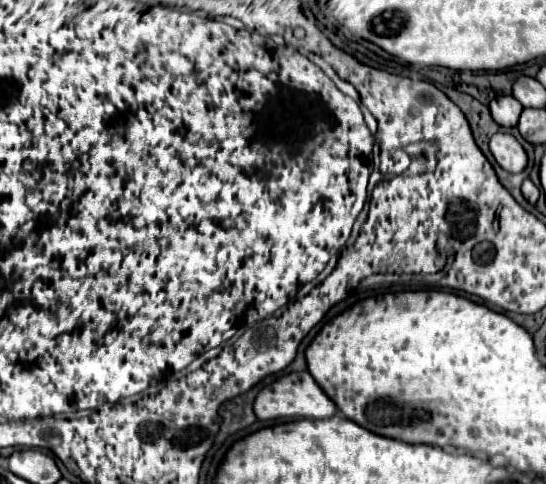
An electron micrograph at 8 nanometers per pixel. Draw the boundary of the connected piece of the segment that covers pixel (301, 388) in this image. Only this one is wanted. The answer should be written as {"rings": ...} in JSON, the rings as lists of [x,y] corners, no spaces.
{"rings":[[[288,373],[280,379],[276,379],[272,385],[264,387],[256,401],[254,401],[254,413],[260,421],[272,421],[272,419],[328,419],[336,413],[336,405],[328,399],[328,395],[318,387],[318,383],[312,379],[310,373]]]}

